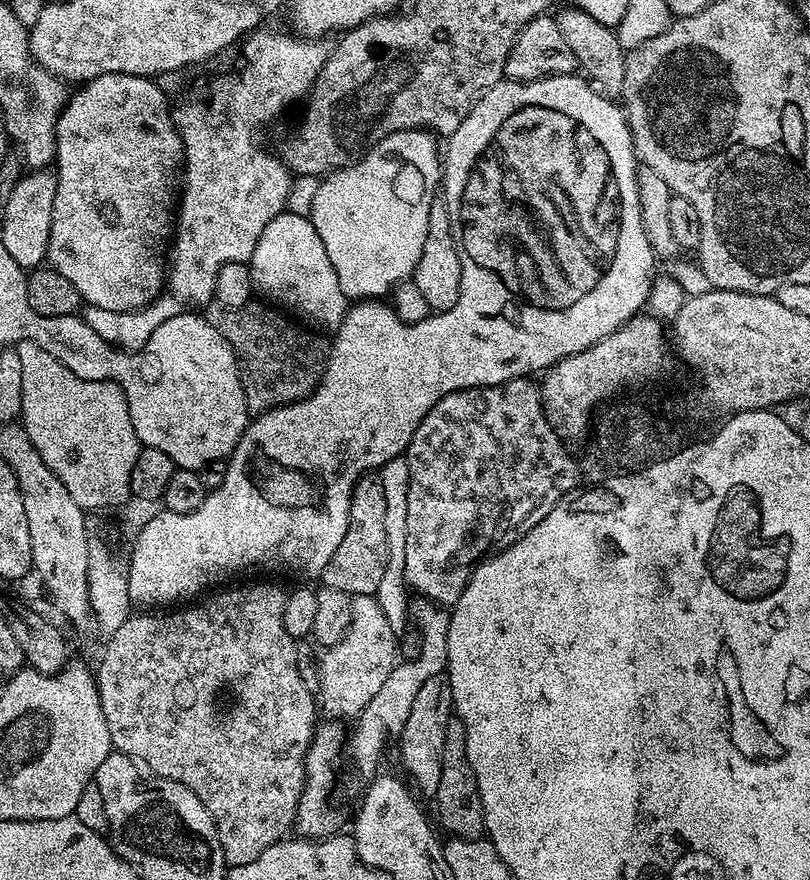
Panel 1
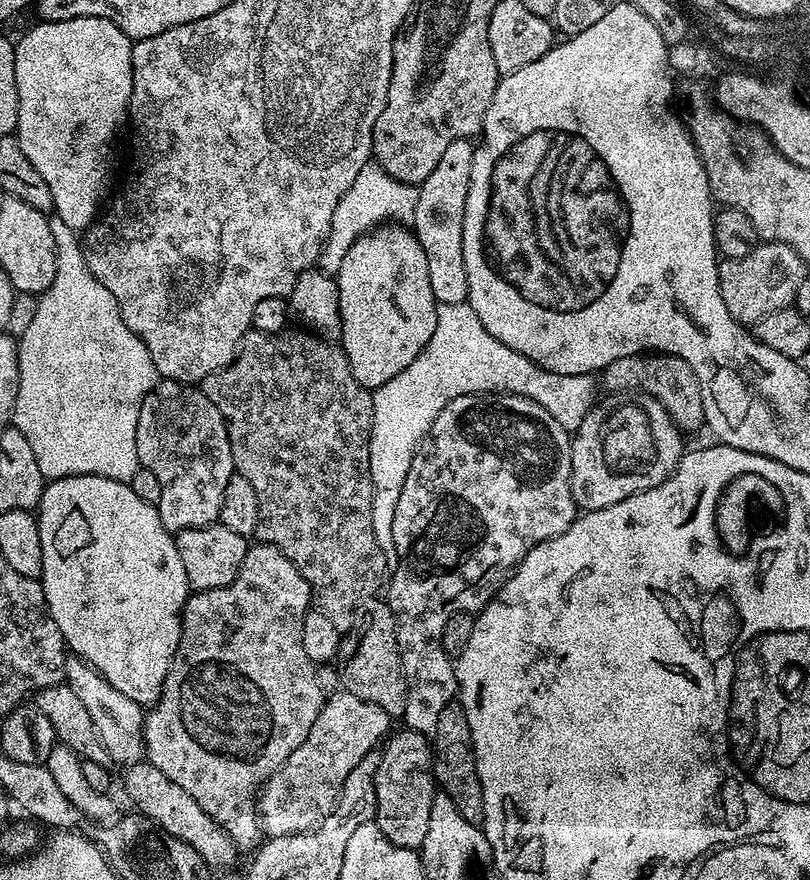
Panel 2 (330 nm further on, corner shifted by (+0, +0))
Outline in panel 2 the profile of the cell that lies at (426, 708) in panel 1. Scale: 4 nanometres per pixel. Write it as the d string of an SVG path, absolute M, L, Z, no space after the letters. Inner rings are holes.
M393 731L387 737L380 752L376 771L374 823L394 846L419 850L422 838L426 838L426 822L430 822L430 806L438 791L438 785L432 774L432 746L429 737L423 732L399 731Z

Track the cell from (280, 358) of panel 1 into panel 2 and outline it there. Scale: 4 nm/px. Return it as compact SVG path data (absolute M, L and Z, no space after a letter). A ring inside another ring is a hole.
M307 330L292 331L248 331L240 340L236 359L221 372L210 374L206 379L200 381L198 387L206 394L206 398L210 398L210 402L214 402L214 406L218 406L218 410L226 422L235 475L246 478L246 482L250 482L250 486L254 486L254 494L258 494L260 517L255 539L261 544L272 544L278 550L282 550L282 554L286 554L286 558L290 558L290 562L294 562L294 566L298 566L302 578L306 578L312 591L312 604L315 611L326 614L326 618L330 618L330 622L334 622L334 626L338 626L341 634L348 634L348 631L357 623L362 605L367 600L373 599L379 593L376 592L379 588L381 591L386 580L386 573L390 568L389 557L382 550L382 546L378 546L378 538L374 538L374 518L372 517L374 494L370 478L370 434L374 418L372 392L362 387L358 378L354 378L354 374L350 370L350 362L339 343L324 340L321 336Z

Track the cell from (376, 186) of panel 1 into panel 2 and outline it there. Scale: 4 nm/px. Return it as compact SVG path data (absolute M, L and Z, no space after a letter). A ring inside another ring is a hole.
M377 226L371 232L356 237L354 246L346 250L342 266L334 274L338 298L342 334L339 343L350 362L350 370L362 387L375 390L382 387L390 378L402 374L420 351L430 342L436 325L434 290L430 290L430 270L426 266L426 254L418 238L407 227Z

